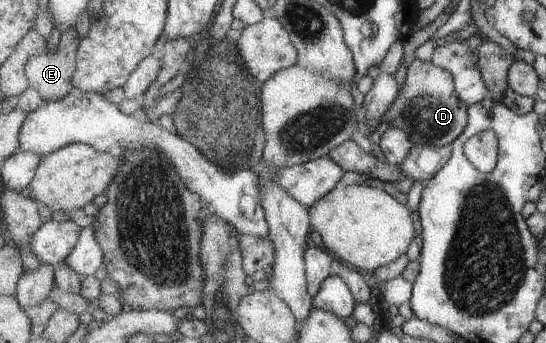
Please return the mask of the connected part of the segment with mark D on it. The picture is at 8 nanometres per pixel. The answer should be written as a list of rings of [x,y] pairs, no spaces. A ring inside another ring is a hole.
[[[415,58],[407,68],[406,82],[383,117],[383,122],[388,122],[390,128],[407,131],[414,145],[431,143],[447,146],[469,125],[469,107],[459,98],[454,76],[447,69],[434,65],[430,60]]]

